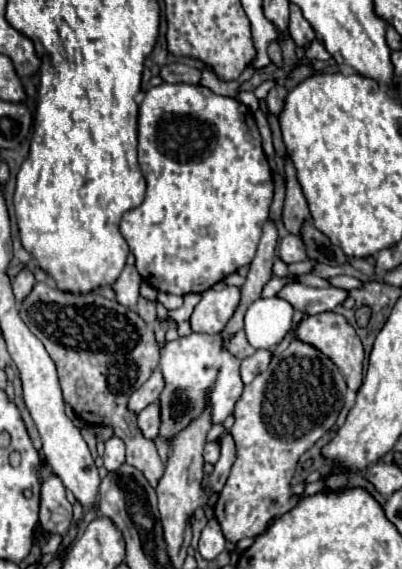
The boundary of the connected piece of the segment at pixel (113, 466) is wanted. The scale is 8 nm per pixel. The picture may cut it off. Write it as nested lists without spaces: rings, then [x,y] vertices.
[[[113,436],[105,442],[105,454],[103,454],[103,462],[105,462],[105,468],[111,472],[111,470],[117,470],[121,464],[125,464],[125,444],[121,442],[121,438]]]

